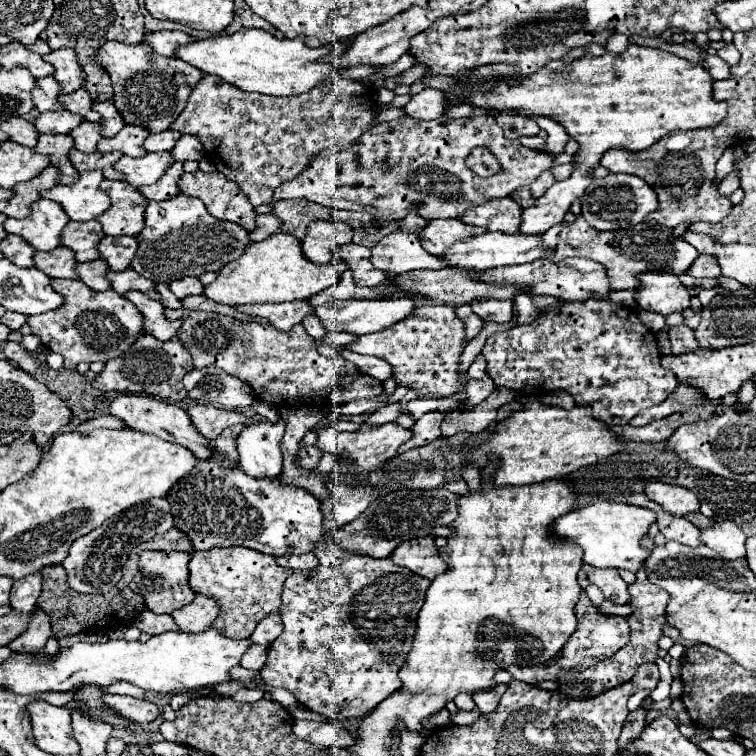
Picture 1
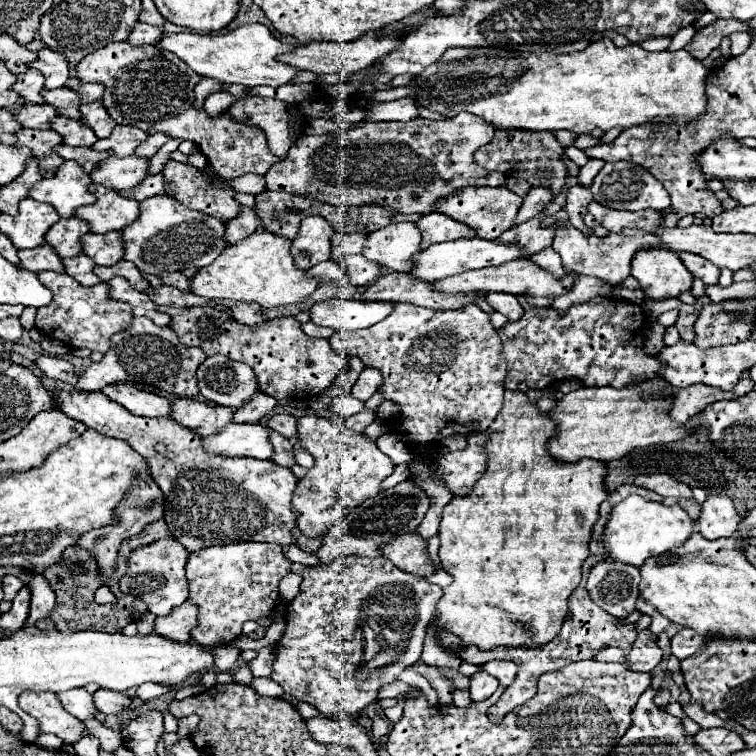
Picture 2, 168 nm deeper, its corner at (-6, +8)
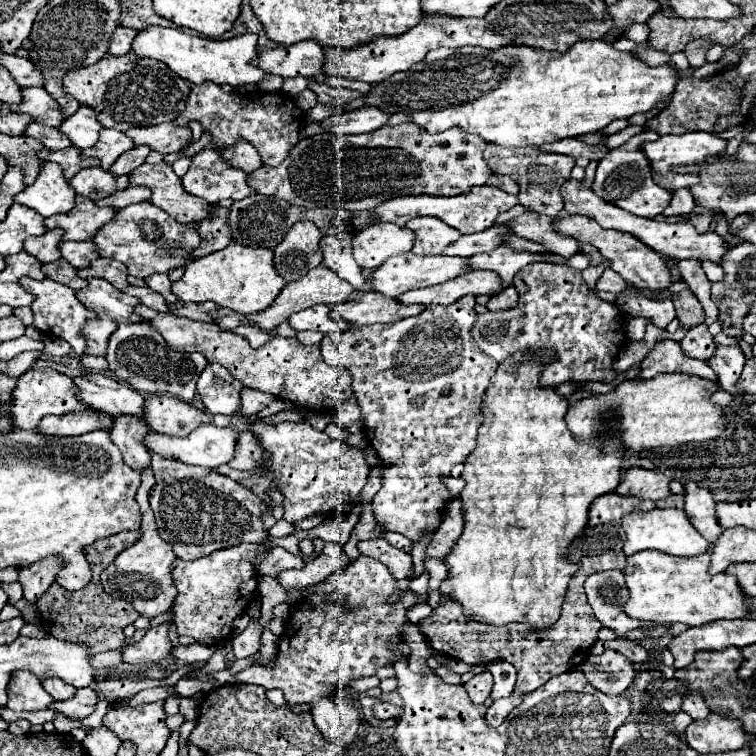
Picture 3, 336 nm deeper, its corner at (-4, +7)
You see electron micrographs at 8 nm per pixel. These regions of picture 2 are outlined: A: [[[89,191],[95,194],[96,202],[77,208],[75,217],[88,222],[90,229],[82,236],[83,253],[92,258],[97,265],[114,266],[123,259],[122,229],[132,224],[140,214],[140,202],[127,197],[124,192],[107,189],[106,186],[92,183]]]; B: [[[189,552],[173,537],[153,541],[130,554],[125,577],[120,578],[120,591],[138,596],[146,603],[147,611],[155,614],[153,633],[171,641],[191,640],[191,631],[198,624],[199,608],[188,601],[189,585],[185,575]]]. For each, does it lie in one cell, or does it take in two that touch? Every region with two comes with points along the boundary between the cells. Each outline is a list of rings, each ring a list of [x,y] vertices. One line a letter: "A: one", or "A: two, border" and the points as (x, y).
A: two, border (120, 231), (104, 232), (89, 232)
B: two, border (187, 601), (185, 600), (174, 607), (166, 615), (156, 617)

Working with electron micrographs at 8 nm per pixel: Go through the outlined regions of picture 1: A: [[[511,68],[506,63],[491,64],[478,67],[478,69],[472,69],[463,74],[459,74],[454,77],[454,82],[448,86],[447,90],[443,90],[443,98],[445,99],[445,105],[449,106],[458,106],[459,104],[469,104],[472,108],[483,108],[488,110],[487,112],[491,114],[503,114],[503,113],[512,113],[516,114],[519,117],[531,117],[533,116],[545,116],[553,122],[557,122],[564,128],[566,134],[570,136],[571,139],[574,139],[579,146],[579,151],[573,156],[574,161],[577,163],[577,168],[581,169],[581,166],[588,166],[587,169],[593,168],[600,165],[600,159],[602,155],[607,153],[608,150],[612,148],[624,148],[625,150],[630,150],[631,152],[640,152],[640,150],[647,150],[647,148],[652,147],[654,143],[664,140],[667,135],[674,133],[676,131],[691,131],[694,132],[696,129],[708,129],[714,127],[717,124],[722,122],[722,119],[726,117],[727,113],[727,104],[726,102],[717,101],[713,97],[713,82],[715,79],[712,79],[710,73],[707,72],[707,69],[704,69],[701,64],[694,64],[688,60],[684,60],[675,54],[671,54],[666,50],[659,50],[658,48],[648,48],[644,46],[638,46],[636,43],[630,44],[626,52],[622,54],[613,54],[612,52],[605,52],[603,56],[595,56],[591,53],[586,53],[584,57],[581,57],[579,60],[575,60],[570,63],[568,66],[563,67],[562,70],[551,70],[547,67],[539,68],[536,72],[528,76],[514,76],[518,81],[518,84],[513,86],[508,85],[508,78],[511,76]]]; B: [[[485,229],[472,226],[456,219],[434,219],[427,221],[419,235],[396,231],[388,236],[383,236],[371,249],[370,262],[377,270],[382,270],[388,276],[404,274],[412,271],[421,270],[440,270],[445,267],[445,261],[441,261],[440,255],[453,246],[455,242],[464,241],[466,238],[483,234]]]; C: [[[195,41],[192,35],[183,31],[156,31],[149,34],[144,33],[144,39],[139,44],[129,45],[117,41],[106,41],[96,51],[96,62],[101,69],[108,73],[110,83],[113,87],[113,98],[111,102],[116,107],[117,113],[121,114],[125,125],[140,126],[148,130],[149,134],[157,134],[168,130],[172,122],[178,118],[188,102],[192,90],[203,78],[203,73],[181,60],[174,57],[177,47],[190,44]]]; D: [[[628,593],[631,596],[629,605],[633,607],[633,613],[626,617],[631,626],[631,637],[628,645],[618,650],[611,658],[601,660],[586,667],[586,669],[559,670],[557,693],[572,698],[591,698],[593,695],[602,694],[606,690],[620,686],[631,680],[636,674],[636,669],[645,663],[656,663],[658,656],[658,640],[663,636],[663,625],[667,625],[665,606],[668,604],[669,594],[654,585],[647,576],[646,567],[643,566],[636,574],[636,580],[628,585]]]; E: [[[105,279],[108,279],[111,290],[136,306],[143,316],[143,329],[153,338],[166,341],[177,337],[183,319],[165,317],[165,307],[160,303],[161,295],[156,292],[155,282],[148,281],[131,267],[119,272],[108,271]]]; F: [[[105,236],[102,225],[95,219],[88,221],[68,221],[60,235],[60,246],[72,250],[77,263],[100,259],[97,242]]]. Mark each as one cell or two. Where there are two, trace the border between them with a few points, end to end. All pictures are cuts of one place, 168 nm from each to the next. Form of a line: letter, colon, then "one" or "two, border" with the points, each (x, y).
A: one
B: two, border (419, 235), (421, 245), (430, 253), (439, 256)
C: two, border (142, 41), (158, 53), (173, 57)
D: one
E: two, border (123, 295), (130, 289), (136, 289), (159, 301)
F: one

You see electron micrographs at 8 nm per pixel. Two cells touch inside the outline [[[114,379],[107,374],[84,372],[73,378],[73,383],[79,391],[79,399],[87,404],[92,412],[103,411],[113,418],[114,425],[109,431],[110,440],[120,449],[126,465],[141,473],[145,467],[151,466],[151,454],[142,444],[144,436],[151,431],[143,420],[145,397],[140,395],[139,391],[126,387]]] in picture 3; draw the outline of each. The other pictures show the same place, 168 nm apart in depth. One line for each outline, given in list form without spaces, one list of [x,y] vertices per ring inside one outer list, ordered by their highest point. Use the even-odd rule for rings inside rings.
[[[84,372],[73,378],[78,397],[91,408],[103,411],[112,418],[116,415],[130,414],[143,416],[144,395],[108,377],[107,374]]]
[[[121,414],[113,418],[114,425],[109,431],[110,440],[118,447],[126,465],[138,472],[151,466],[151,454],[142,444],[144,436],[150,432],[143,416]]]

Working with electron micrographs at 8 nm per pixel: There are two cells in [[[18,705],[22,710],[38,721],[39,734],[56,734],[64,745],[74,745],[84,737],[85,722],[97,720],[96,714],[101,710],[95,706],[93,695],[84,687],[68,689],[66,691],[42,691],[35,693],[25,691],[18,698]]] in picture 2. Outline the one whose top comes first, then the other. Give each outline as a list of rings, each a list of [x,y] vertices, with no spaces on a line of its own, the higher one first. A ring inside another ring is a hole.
[[[84,687],[57,691],[58,699],[68,714],[85,723],[88,720],[97,720],[96,714],[101,710],[95,706],[93,695]]]
[[[25,691],[18,698],[22,710],[38,721],[39,734],[56,734],[64,745],[74,745],[84,737],[85,723],[68,714],[55,691]]]

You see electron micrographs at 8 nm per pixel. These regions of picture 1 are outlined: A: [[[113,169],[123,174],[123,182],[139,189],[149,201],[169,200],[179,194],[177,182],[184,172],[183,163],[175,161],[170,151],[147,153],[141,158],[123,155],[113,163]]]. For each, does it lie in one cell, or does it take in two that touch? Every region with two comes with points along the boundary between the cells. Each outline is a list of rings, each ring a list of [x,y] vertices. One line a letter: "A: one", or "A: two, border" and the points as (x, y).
A: two, border (174, 160), (155, 181), (138, 188)

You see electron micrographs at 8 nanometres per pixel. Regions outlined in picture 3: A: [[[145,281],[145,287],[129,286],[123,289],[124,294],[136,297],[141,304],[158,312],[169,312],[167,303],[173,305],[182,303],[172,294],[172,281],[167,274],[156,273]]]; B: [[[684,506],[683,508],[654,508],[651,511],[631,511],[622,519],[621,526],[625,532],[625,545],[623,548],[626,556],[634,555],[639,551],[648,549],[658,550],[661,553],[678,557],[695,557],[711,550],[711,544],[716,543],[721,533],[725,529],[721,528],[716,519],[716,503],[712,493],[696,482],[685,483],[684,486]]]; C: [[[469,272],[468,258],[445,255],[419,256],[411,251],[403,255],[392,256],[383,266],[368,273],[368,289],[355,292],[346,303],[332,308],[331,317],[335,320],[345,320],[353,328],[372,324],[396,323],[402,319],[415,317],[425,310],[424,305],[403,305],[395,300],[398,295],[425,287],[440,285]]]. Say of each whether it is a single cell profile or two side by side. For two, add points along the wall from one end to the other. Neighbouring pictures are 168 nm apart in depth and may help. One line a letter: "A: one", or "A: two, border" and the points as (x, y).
A: two, border (146, 286), (149, 286), (167, 302)
B: two, border (683, 508), (683, 513), (689, 522), (710, 544)
C: two, border (368, 289), (381, 294), (394, 299)

